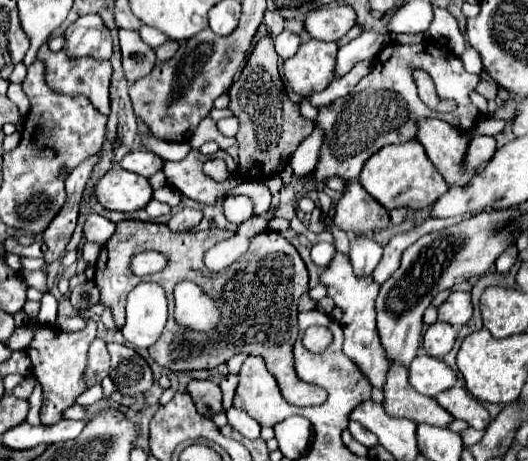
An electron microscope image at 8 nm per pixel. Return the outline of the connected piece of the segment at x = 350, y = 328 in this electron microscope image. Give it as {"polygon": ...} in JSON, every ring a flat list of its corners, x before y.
{"polygon":[[342,252,334,254,328,268,320,276,320,284,326,286,328,296,344,312,344,316,340,320,340,324,344,328,344,336,346,336,344,354,348,354,360,366,360,370,368,376,372,387,383,387,386,381,388,362,386,362,386,354,384,354,386,350,380,344,376,327,376,310,374,310,374,300,378,296,380,286,374,282,372,276,354,276,354,268,350,264,350,258,348,258,348,254,342,254]]}

